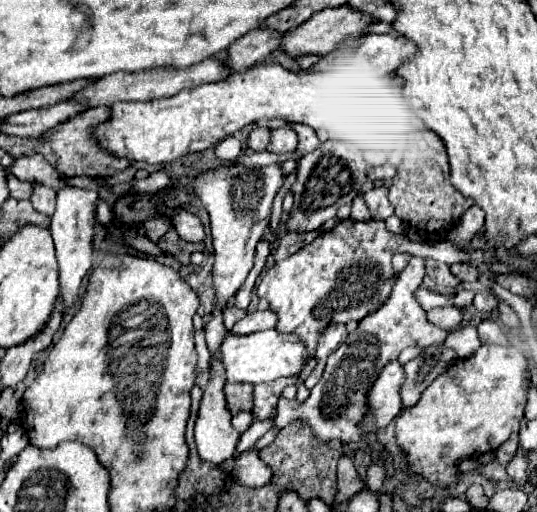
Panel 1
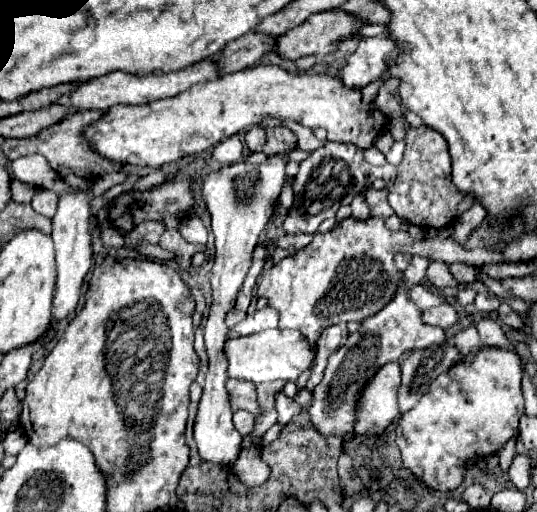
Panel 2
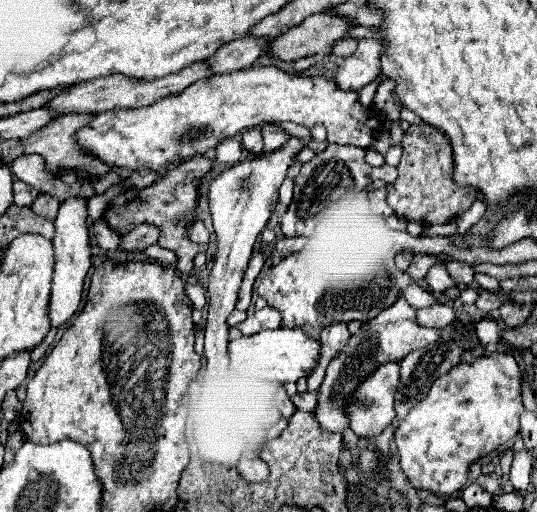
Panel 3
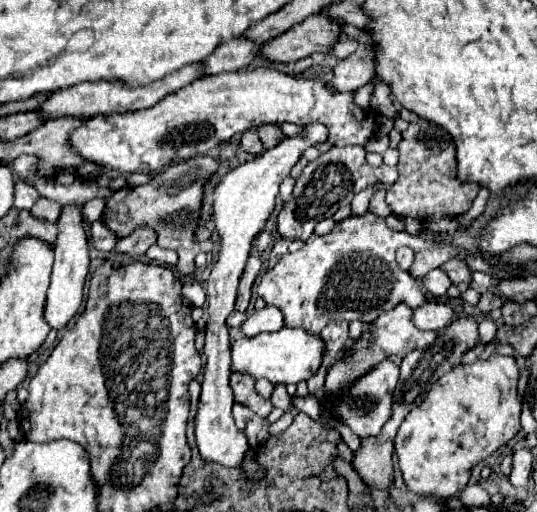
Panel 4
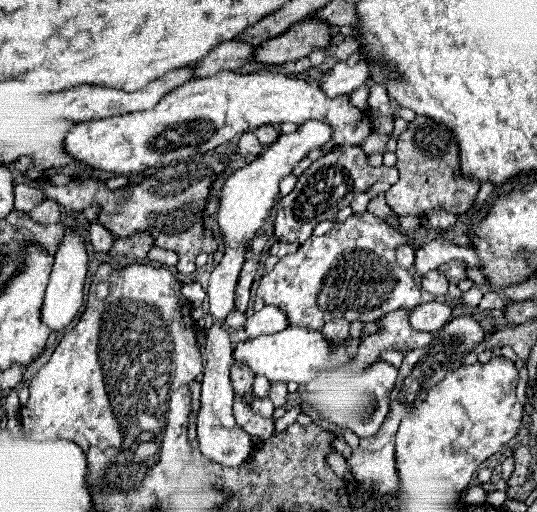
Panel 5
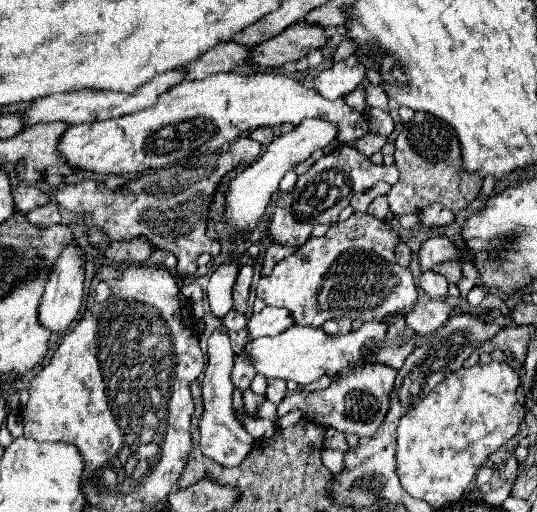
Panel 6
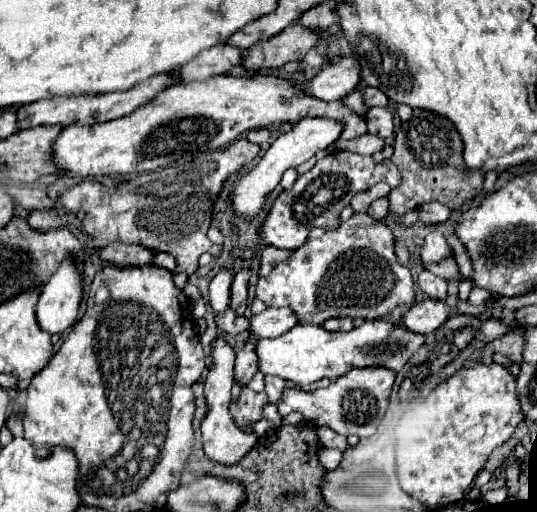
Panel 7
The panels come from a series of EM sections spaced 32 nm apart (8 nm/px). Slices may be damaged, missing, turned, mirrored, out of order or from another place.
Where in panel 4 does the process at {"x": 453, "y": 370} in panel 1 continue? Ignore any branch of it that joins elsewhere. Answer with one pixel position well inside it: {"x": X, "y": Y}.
{"x": 470, "y": 413}

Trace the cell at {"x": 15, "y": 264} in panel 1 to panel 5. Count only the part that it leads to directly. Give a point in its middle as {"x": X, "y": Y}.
{"x": 10, "y": 329}

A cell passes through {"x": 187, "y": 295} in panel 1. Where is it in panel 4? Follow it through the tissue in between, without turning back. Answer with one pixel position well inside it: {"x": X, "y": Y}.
{"x": 118, "y": 383}

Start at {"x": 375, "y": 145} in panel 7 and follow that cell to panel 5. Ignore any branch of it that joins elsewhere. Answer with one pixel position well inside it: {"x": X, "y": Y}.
{"x": 376, "y": 143}

